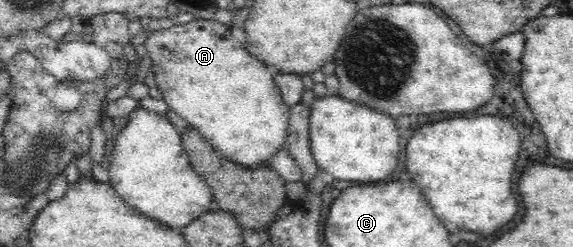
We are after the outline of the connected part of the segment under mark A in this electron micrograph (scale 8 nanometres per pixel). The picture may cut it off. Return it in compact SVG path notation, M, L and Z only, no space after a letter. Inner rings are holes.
M197 19L190 21L189 25L183 25L181 23L175 23L170 29L159 29L159 31L153 31L149 34L144 45L151 58L152 67L151 71L154 74L157 87L162 92L163 99L169 105L169 109L173 109L175 113L181 115L185 121L187 121L189 127L195 128L203 139L209 145L213 146L215 151L225 156L227 159L247 167L248 169L255 169L257 165L269 165L271 161L281 149L284 149L283 143L285 137L287 137L287 129L289 129L289 106L283 101L281 92L276 86L273 70L266 66L262 61L259 61L256 57L253 57L245 48L244 42L237 41L231 34L230 27L227 24L223 24L217 20L209 19Z

